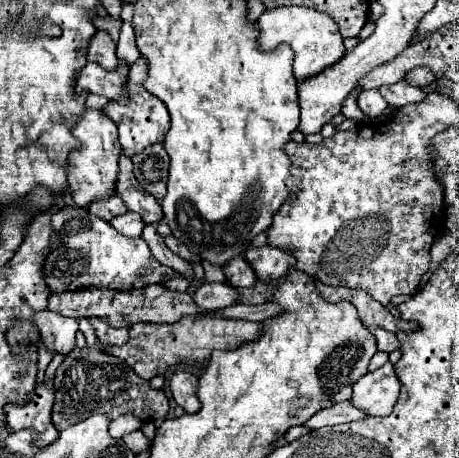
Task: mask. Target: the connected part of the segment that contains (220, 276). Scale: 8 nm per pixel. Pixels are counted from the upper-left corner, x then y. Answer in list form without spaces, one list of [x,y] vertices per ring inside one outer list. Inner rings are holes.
[[[202,261],[202,267],[206,271],[206,281],[222,281],[222,283],[226,281],[226,275],[220,265],[212,265],[208,261]]]

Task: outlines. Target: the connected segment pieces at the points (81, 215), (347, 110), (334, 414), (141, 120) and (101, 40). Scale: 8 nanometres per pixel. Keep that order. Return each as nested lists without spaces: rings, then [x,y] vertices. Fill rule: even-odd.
[[[66,205],[52,215],[52,229],[60,233],[60,247],[50,251],[42,265],[42,275],[50,293],[66,293],[86,287],[132,291],[142,289],[150,283],[164,283],[166,277],[174,275],[174,269],[160,265],[154,259],[144,239],[128,239],[116,233],[112,225],[88,209],[78,205]]]
[[[357,87],[348,95],[348,99],[346,99],[344,105],[342,105],[342,113],[344,113],[348,119],[356,119],[357,122],[369,122],[370,119],[364,117],[362,111],[360,111],[360,107],[356,105],[356,97],[358,97],[361,92],[362,89]]]
[[[340,401],[330,409],[318,411],[316,415],[312,415],[304,425],[310,429],[320,429],[326,425],[338,425],[338,423],[350,423],[350,421],[358,421],[368,417],[362,409],[356,409],[350,401]]]
[[[140,57],[136,63],[130,65],[130,73],[128,73],[128,81],[126,81],[128,99],[130,99],[128,105],[108,103],[106,107],[102,107],[102,111],[108,113],[112,117],[112,121],[116,121],[118,133],[120,133],[120,145],[128,157],[132,157],[134,153],[140,153],[142,149],[146,149],[152,143],[162,143],[164,135],[170,127],[170,117],[168,117],[166,105],[158,97],[148,93],[142,85],[146,77],[148,77],[148,63],[144,61],[144,57]]]
[[[98,31],[98,33],[92,37],[86,59],[98,63],[98,65],[104,67],[104,69],[110,69],[110,71],[116,69],[116,65],[118,65],[118,57],[116,57],[116,43],[110,39],[108,33]]]

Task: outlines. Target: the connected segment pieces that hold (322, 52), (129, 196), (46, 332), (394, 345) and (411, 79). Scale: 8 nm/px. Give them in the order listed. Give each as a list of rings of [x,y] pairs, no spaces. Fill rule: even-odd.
[[[278,7],[272,11],[264,11],[258,25],[258,47],[260,51],[272,51],[280,45],[290,45],[294,51],[294,77],[298,83],[322,73],[324,69],[338,63],[344,55],[342,35],[338,25],[326,13],[308,7]]]
[[[122,153],[118,161],[120,173],[116,179],[116,195],[126,203],[130,211],[140,213],[144,223],[156,223],[162,219],[160,203],[140,187],[132,173],[132,161]]]
[[[42,309],[42,311],[34,313],[34,323],[38,325],[42,341],[54,353],[70,353],[76,347],[76,343],[74,343],[74,335],[78,331],[76,319],[64,317],[50,309]]]
[[[374,327],[372,333],[374,333],[374,337],[378,339],[378,349],[380,349],[380,351],[390,353],[390,351],[396,351],[396,349],[400,347],[400,343],[398,343],[398,339],[396,339],[394,333],[390,333],[390,331],[386,331],[386,329],[380,329],[380,327]]]
[[[416,67],[404,77],[404,83],[414,85],[414,87],[426,87],[426,85],[434,83],[434,75],[426,67]]]

